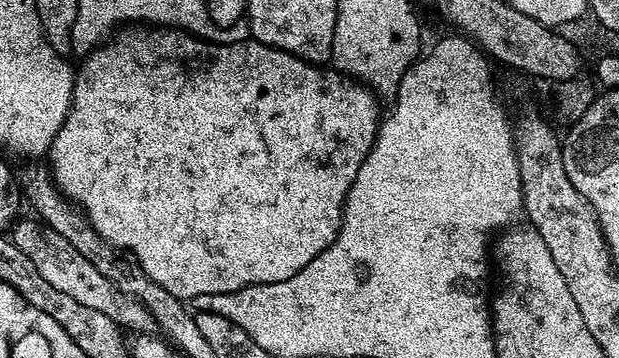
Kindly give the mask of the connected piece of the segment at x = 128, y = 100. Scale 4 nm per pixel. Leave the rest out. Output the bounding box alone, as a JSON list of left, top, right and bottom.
[47,26,379,302]

